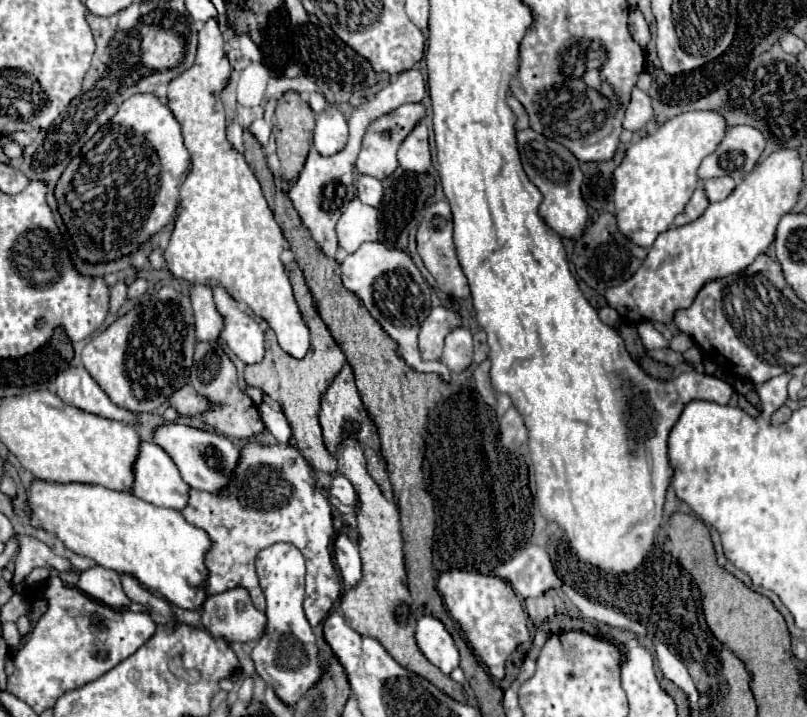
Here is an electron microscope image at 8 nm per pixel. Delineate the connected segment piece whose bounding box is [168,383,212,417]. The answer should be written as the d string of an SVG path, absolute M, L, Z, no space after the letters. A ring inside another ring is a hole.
M186 383L186 387L174 391L174 395L170 395L168 399L168 405L172 409L176 409L180 415L200 415L204 413L206 409L212 409L212 405L206 401L206 397L198 395L192 385Z

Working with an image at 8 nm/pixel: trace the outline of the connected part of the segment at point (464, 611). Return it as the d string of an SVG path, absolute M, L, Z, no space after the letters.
M450 569L438 577L438 593L444 599L448 613L460 623L472 649L486 663L494 679L504 677L504 665L510 653L524 641L530 641L530 628L534 627L525 610L525 601L518 599L512 587L491 574Z

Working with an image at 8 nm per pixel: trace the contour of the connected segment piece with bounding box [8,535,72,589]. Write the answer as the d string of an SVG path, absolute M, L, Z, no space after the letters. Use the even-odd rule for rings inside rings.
M16 535L18 541L18 555L16 555L16 567L14 567L14 575L8 581L8 585L14 589L16 585L24 583L26 575L34 569L34 567L54 567L56 571L70 571L72 565L58 557L46 543L38 541L32 535Z

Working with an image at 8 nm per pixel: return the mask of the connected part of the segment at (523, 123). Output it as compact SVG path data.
M508 95L506 101L508 101L510 109L512 109L514 115L516 115L516 129L518 129L518 131L520 131L520 129L526 129L526 127L528 127L528 113L526 113L526 109L522 107L522 103L518 103L518 99L514 99L512 95Z

